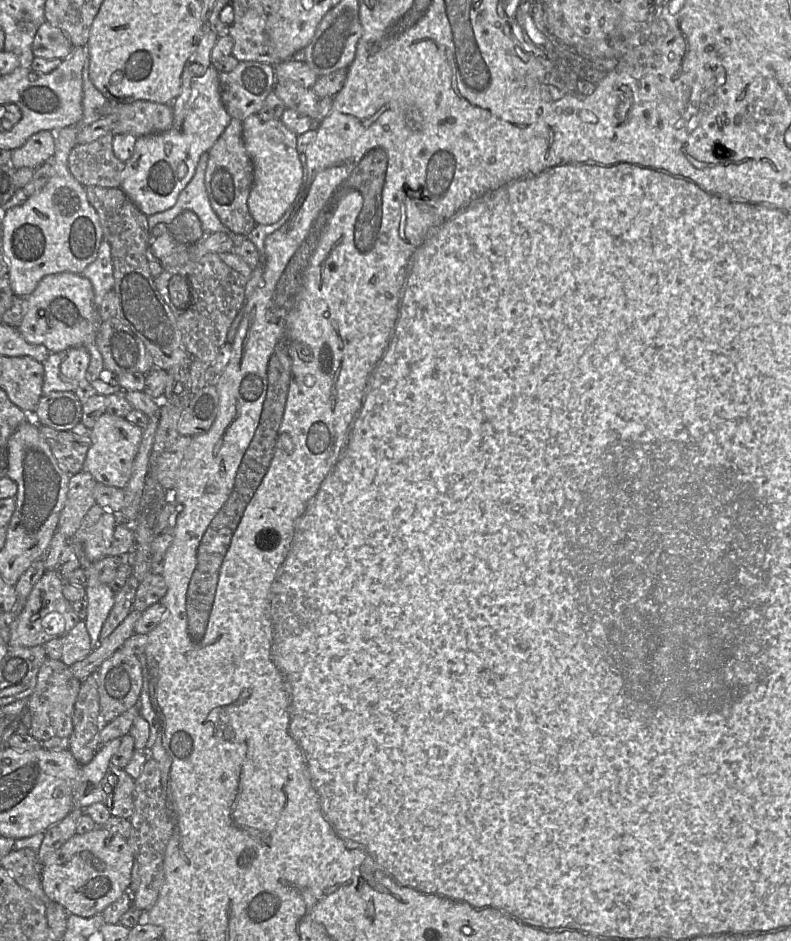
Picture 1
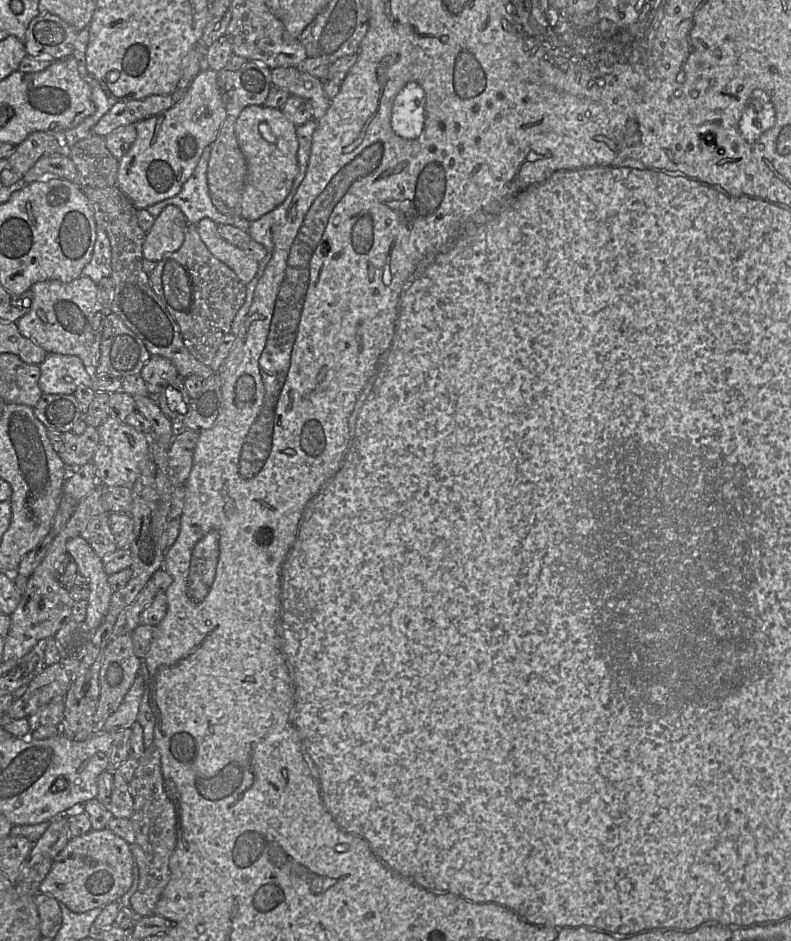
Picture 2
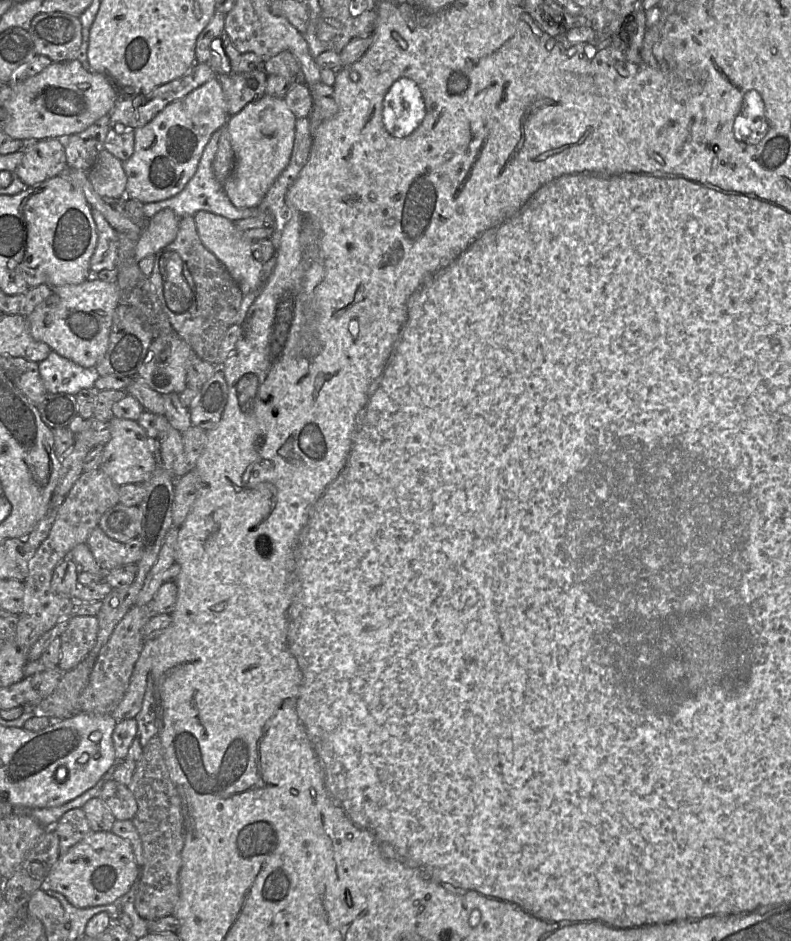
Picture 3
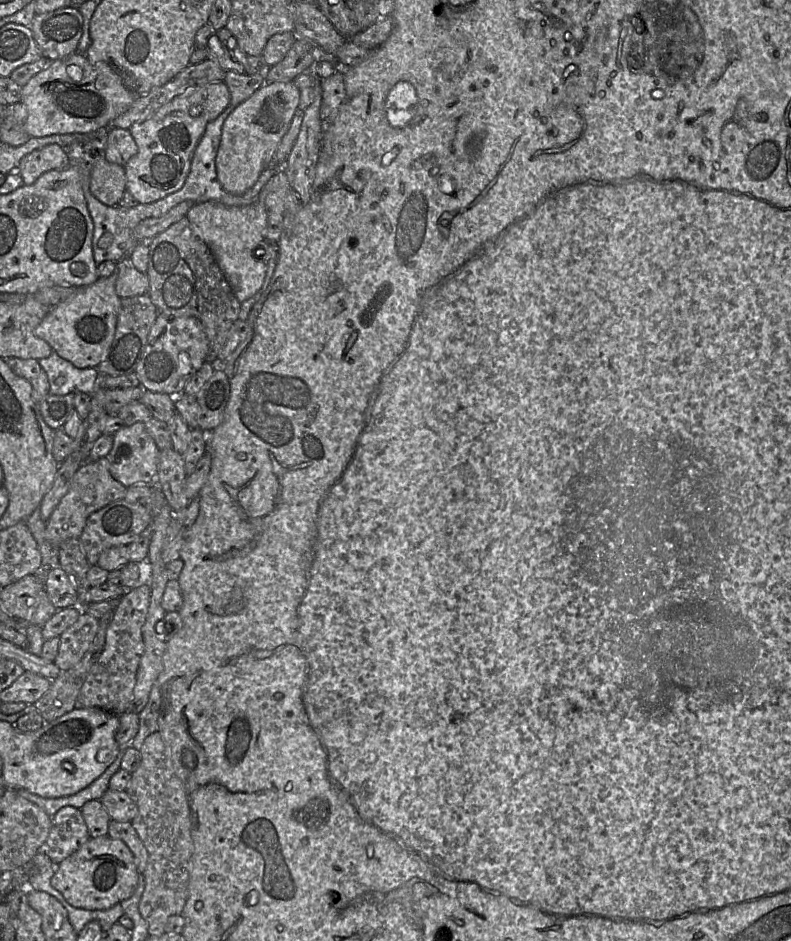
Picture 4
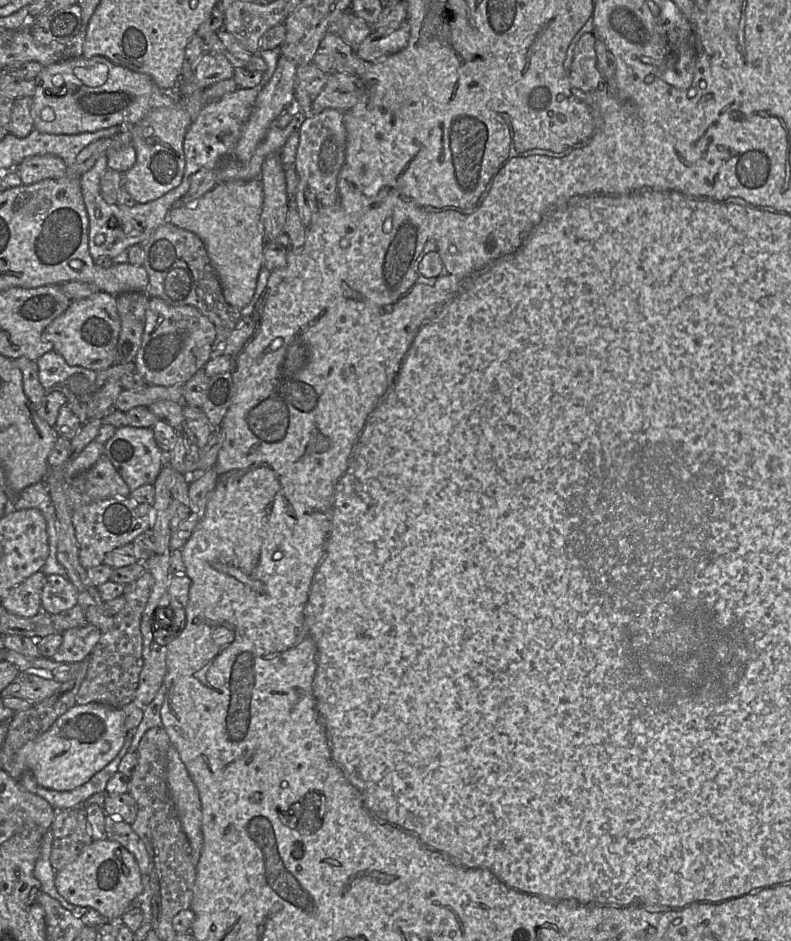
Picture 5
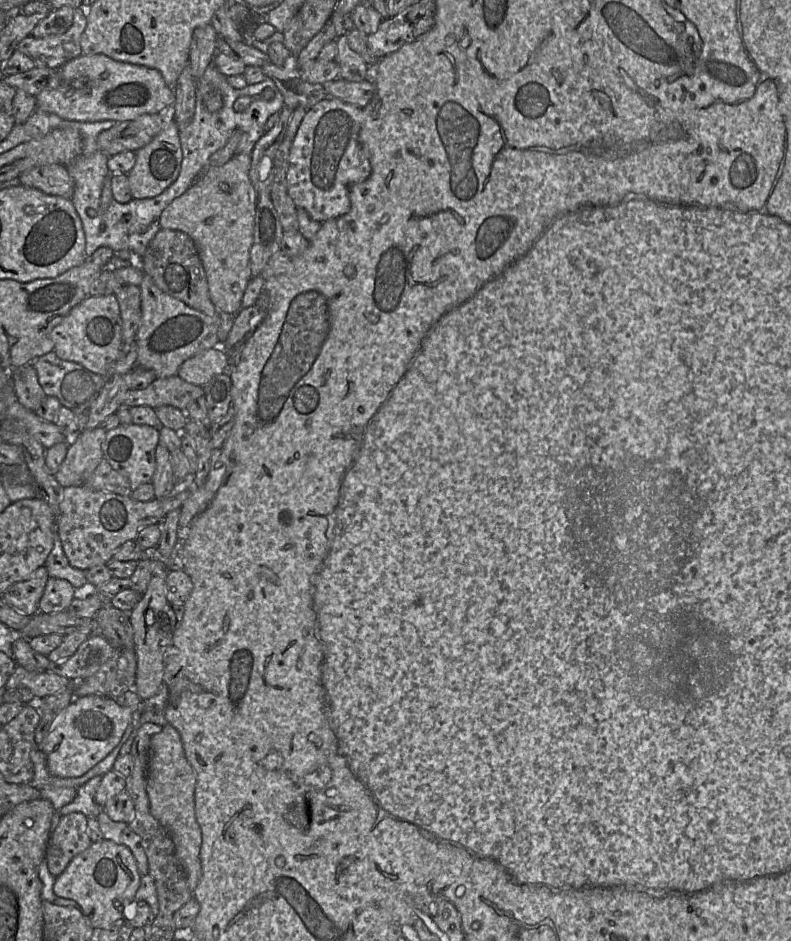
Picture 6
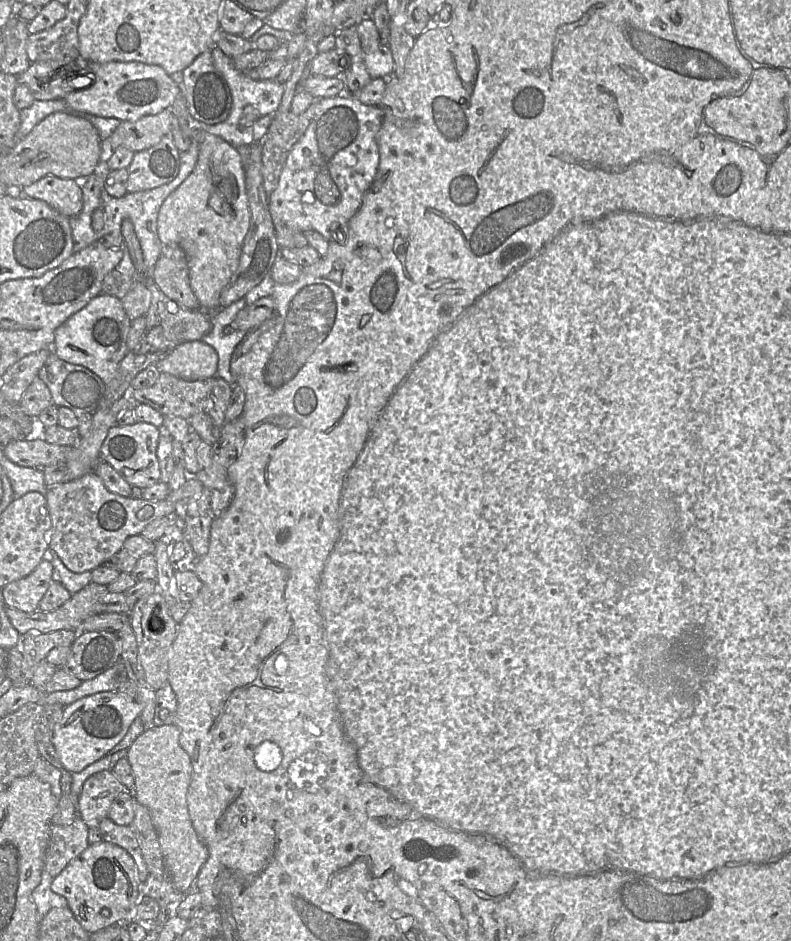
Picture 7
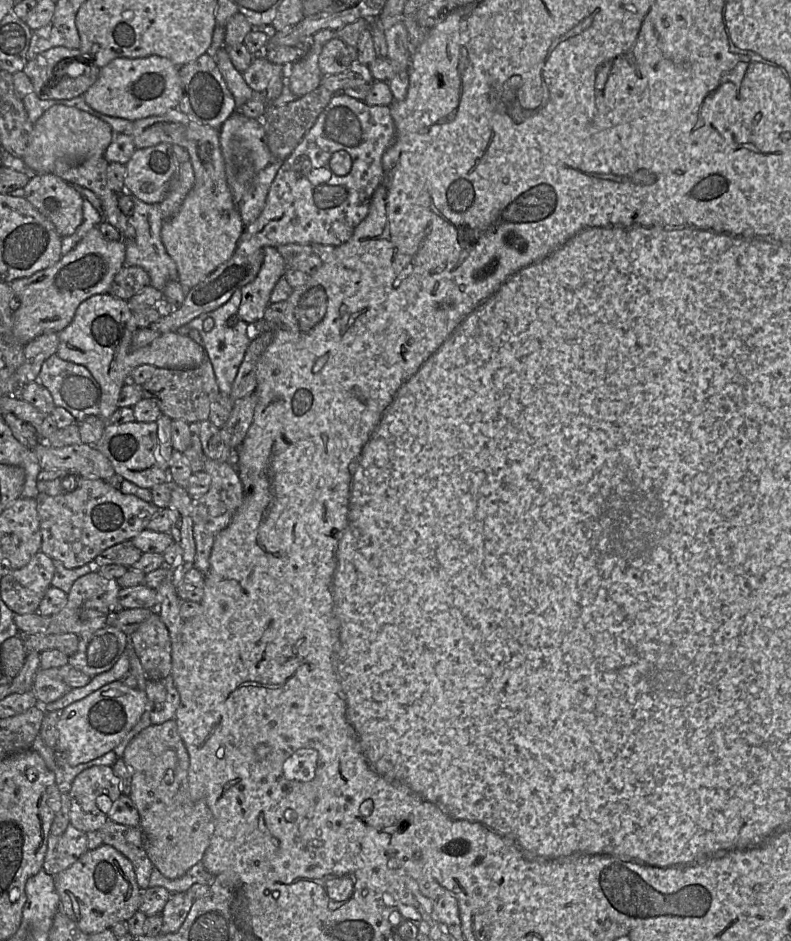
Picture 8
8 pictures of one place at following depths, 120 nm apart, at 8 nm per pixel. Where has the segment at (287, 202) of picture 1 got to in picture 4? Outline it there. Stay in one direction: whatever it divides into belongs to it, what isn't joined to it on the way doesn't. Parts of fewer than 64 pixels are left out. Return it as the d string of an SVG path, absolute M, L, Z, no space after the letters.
M293 81L264 83L225 119L216 155L216 174L226 192L245 194L272 164L278 146L298 111L299 90Z

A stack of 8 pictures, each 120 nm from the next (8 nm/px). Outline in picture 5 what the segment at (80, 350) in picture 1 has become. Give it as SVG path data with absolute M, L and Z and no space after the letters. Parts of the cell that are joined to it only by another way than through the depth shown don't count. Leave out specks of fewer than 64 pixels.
M55 351L47 352L36 363L39 381L46 394L60 392L68 403L90 402L96 389L98 372L80 366L69 366Z

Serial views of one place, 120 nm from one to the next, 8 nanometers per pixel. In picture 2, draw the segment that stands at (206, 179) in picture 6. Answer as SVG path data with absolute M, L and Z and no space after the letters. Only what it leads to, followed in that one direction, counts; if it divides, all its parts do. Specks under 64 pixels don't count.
M202 218L197 231L208 251L226 264L247 285L257 273L259 262L247 256L242 249L225 241L219 234L219 225L209 218Z

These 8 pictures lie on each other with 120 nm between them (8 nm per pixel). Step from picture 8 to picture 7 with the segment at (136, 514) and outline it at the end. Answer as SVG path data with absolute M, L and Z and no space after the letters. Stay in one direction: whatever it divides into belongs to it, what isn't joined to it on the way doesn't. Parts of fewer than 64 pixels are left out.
M95 472L48 487L45 497L51 517L49 552L55 553L70 571L76 573L103 565L122 549L128 537L140 534L157 518L173 517L175 509L168 499L146 500L113 493Z

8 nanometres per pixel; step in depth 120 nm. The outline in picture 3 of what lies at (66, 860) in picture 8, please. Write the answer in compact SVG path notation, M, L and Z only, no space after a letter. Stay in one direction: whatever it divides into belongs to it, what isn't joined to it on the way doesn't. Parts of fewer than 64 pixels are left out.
M82 808L64 813L52 829L59 837L60 855L81 841L91 830Z

